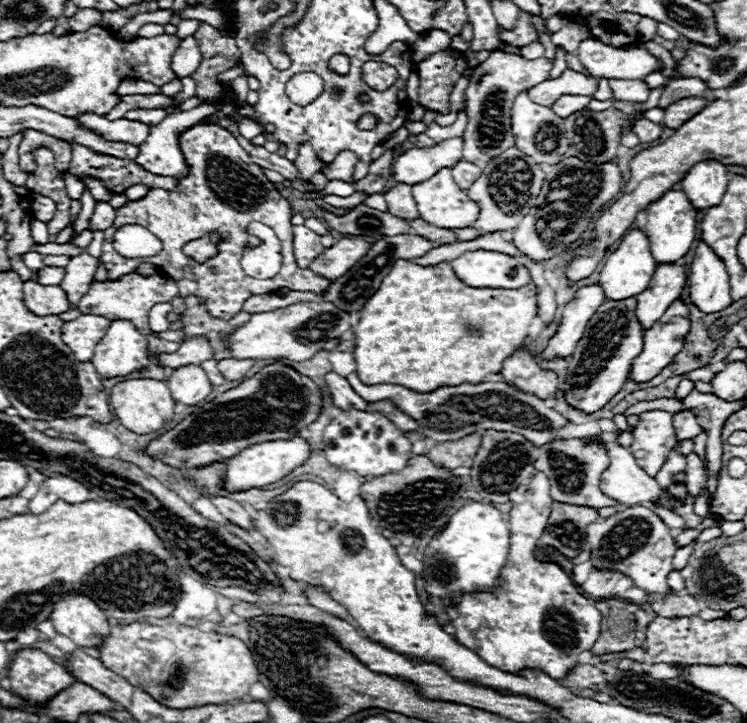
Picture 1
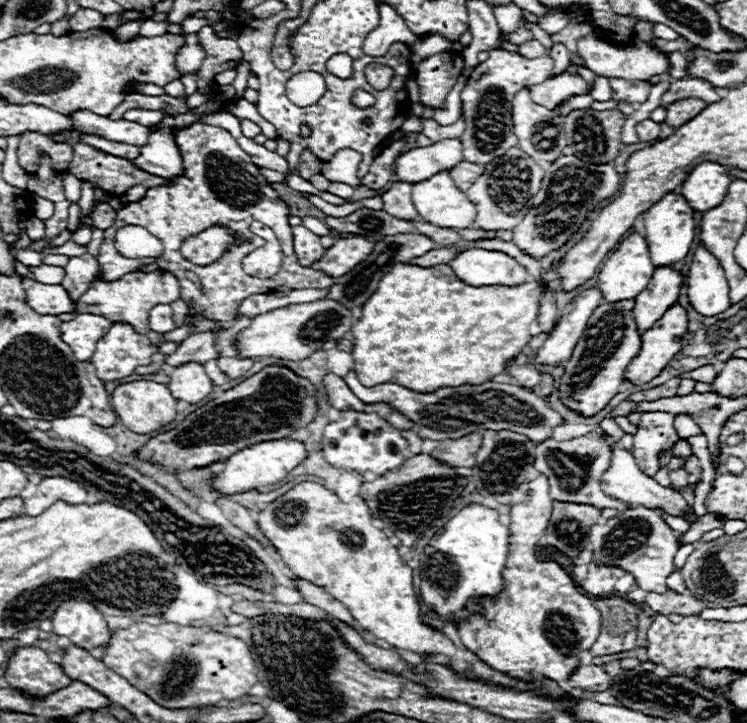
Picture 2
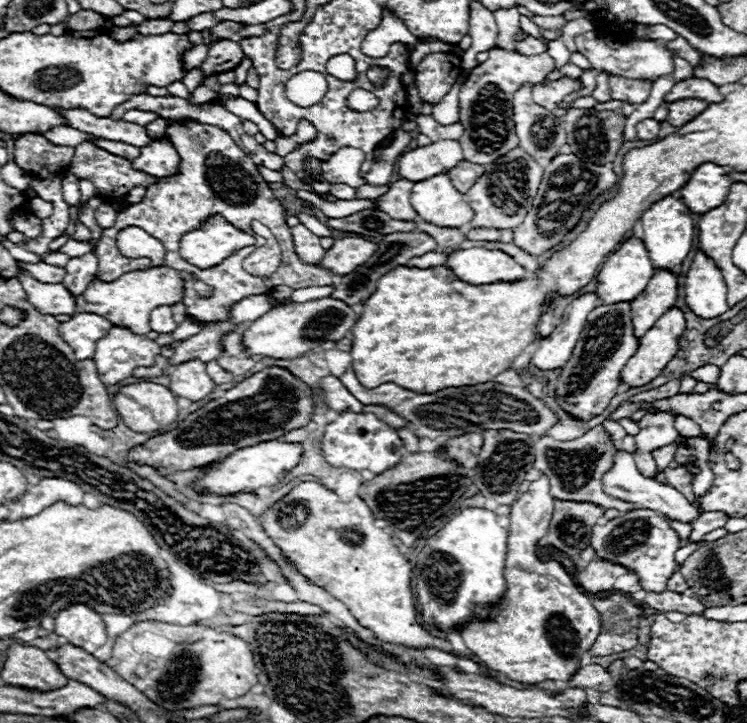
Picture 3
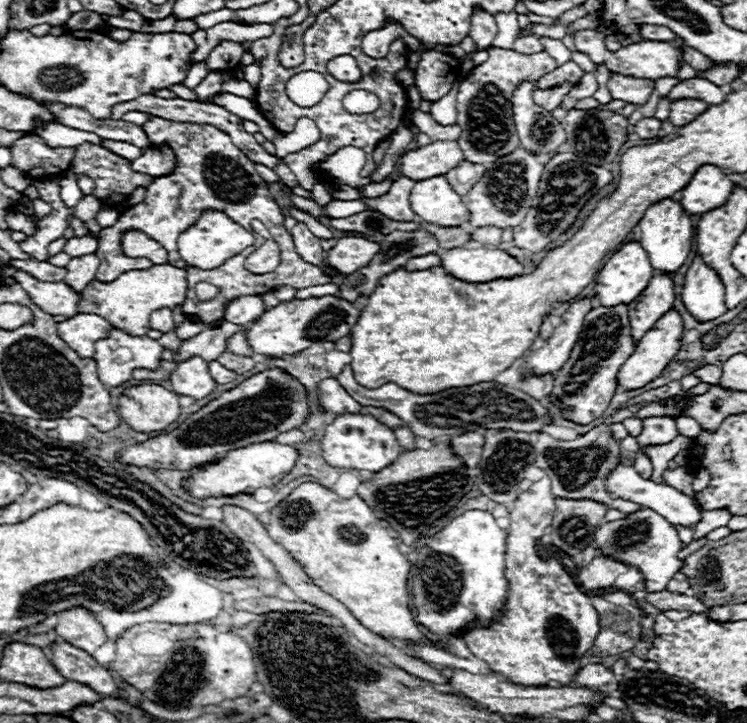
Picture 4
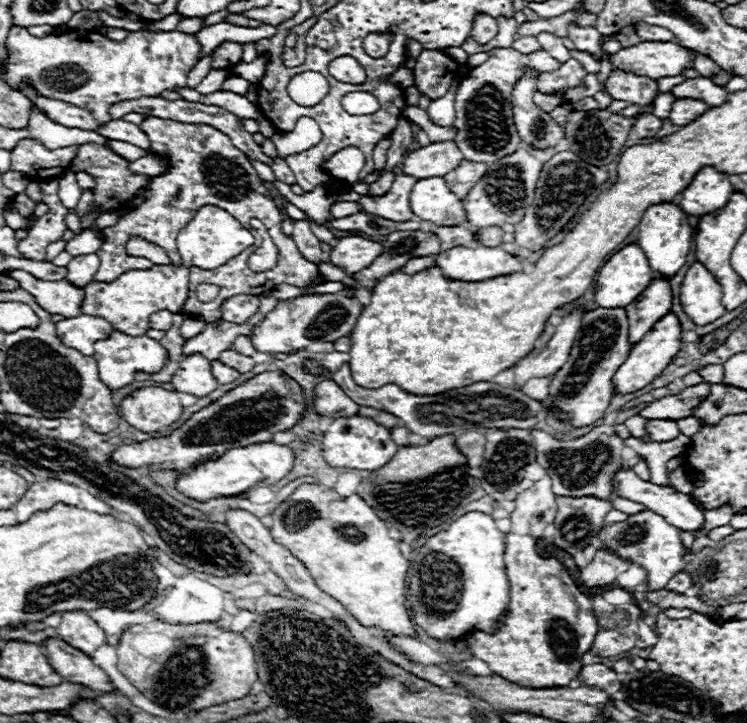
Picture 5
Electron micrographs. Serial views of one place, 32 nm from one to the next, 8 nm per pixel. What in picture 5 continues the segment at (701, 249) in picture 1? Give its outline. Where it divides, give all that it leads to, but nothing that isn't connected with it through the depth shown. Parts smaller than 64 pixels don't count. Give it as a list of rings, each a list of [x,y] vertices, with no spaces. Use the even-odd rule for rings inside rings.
[[[694,262],[680,286],[680,304],[686,316],[696,326],[706,326],[724,314],[724,306],[720,300],[720,284],[700,262]]]

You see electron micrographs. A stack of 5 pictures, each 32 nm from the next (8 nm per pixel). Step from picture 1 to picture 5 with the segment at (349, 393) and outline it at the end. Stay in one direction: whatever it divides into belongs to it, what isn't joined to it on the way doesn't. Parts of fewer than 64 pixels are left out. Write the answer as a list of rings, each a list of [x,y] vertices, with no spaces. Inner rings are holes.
[[[324,380],[314,388],[314,400],[312,400],[312,408],[316,414],[320,416],[328,416],[328,418],[342,418],[342,416],[354,416],[358,406],[356,402],[352,402],[342,390],[340,386],[336,386],[336,382],[332,380]]]

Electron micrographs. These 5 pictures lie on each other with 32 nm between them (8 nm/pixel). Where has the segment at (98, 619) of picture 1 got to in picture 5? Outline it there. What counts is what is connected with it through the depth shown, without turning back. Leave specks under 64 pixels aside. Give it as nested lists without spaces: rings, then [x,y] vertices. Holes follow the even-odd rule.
[[[80,610],[62,612],[62,620],[60,620],[56,632],[66,644],[70,644],[72,648],[76,648],[88,656],[94,656],[94,652],[102,644],[106,644],[104,630]]]

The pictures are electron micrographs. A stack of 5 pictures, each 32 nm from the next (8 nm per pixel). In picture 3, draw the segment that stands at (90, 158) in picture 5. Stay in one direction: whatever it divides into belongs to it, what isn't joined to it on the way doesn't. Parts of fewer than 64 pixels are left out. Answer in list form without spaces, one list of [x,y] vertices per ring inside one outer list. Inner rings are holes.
[[[82,142],[82,144],[76,146],[74,150],[76,150],[76,154],[74,154],[74,158],[72,158],[70,172],[76,174],[78,178],[88,178],[88,180],[92,180],[94,186],[96,186],[96,196],[104,198],[106,202],[124,200],[134,186],[144,186],[144,188],[148,188],[152,182],[156,182],[154,176],[148,176],[148,174],[138,172],[138,170],[132,170],[132,162],[130,162],[130,160],[126,160],[126,158],[116,158],[114,154],[108,154],[106,150],[100,150],[96,144]]]

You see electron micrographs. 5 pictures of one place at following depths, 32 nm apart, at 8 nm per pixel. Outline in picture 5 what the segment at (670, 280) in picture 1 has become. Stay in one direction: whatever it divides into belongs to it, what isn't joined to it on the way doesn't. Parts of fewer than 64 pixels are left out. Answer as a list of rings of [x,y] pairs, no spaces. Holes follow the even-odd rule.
[[[654,278],[652,286],[632,302],[632,306],[626,306],[628,314],[628,342],[636,344],[640,342],[646,332],[654,328],[654,324],[668,314],[672,308],[672,292],[670,282],[664,278]]]

